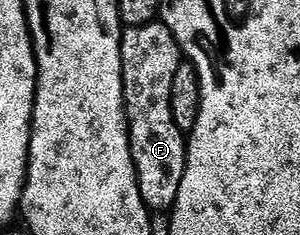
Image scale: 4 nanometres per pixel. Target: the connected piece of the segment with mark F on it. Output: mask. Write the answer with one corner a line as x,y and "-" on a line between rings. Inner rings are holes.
161,22
126,28
122,33
122,77
124,78
124,102
126,103
126,121
130,124
130,149
138,175
140,194
147,208
154,214
166,214
173,209
180,194
180,182
184,182
186,169
187,133
176,126
172,118
172,78
184,62
182,51
178,49
176,38
169,26

